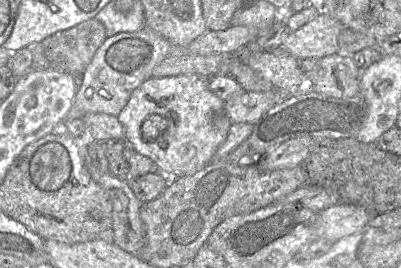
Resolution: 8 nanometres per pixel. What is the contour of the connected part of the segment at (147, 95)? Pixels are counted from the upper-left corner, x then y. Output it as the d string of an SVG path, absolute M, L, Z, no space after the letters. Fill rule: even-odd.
M197 74L152 77L132 92L127 105L117 116L124 128L125 145L150 158L157 170L169 178L191 175L203 169L227 138L232 123L225 111L225 101L209 89L209 78Z

